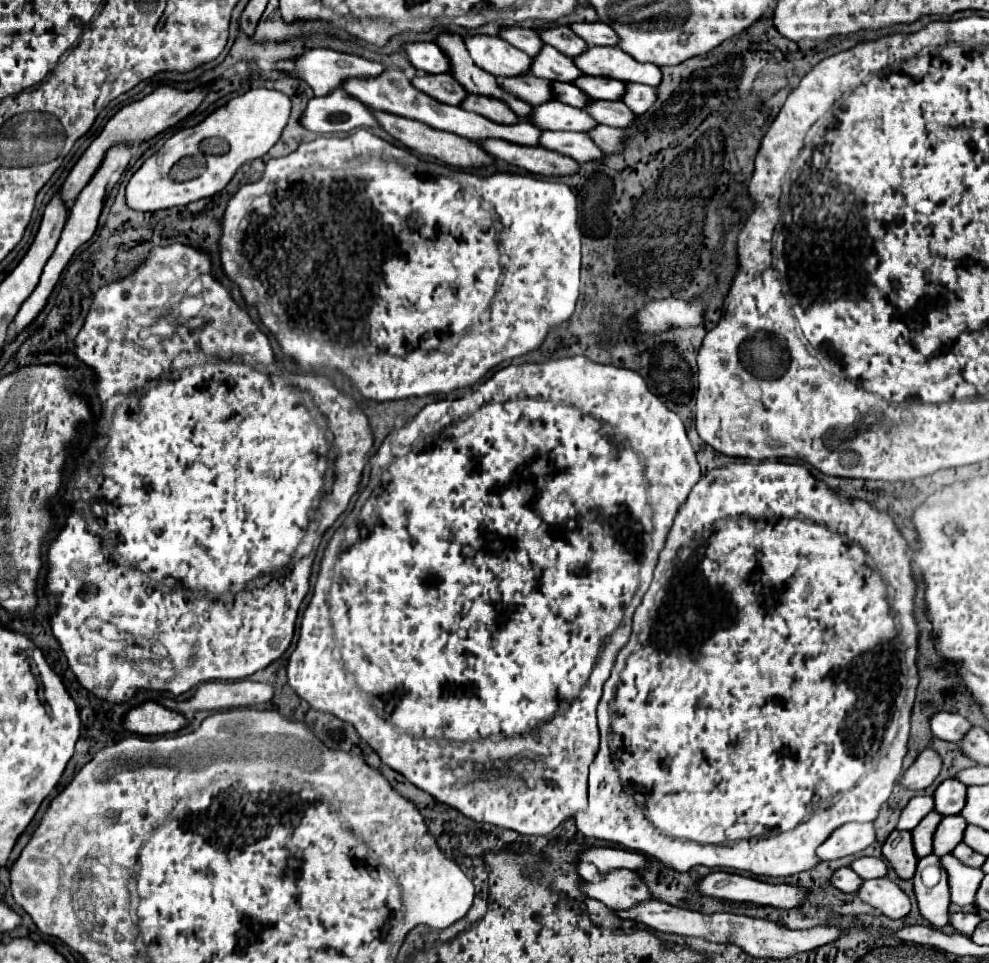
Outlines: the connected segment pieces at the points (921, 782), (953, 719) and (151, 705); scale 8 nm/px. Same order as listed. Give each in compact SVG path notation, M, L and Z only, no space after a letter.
M928 747L924 749L924 753L918 755L918 761L908 771L904 771L900 783L908 789L926 789L934 783L940 771L942 771L942 759L932 747Z
M938 713L930 721L934 737L950 743L960 743L972 725L958 713Z
M148 701L138 705L124 717L124 727L136 735L164 735L176 733L186 727L190 721L158 701Z

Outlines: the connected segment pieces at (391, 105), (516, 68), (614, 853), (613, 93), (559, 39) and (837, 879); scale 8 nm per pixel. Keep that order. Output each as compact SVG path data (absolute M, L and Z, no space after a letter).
M394 69L394 71L386 71L382 73L382 77L376 77L376 79L370 79L370 81L348 81L346 87L344 87L352 97L360 99L364 105L376 109L376 111L384 111L384 113L392 113L392 115L400 115L400 117L406 117L406 119L414 119L414 121L420 121L420 123L426 123L430 125L432 129L440 129L440 131L448 131L448 133L454 133L454 135L460 135L460 137L466 137L470 141L484 141L484 139L502 139L502 141L508 141L508 143L516 143L516 145L526 145L526 147L538 147L540 145L540 129L532 123L526 123L526 121L520 121L518 125L498 125L494 121L486 121L486 117L478 115L478 113L470 113L470 111L464 111L462 107L454 107L454 105L446 105L446 103L440 103L436 101L434 97L422 93L420 89L416 89L412 83L410 83L410 77L400 71L400 69Z
M474 35L466 37L464 41L466 49L472 55L472 61L480 69L492 73L494 77L520 77L530 73L532 57L512 47L508 41L500 37Z
M590 847L578 855L576 869L578 869L578 875L588 881L598 873L606 873L606 869L624 867L624 869L638 871L646 865L648 865L648 859L634 851L624 851L614 847Z
M580 77L576 83L578 89L582 89L586 95L590 95L594 101L622 101L626 93L624 81L608 79L608 77Z
M570 27L544 29L544 31L540 31L540 37L548 45L552 45L558 51L566 53L568 57L578 57L578 55L582 55L582 53L588 51L588 43L584 39L580 39Z
M842 867L834 873L832 885L844 893L858 893L858 889L862 887L862 879L850 867Z

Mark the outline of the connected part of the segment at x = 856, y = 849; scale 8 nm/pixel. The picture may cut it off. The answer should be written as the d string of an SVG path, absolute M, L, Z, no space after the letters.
M848 823L834 831L824 845L818 847L818 857L824 861L848 857L864 851L876 839L874 823Z

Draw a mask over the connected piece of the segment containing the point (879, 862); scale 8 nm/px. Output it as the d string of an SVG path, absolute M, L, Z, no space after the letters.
M860 857L850 865L862 879L874 879L874 877L886 877L888 865L884 859L878 857Z

